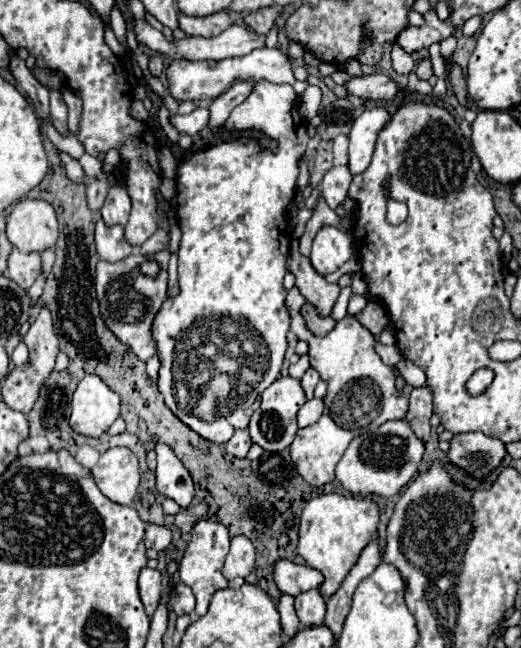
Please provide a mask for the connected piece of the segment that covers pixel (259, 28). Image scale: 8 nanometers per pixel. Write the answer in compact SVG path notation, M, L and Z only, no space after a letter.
M262 8L262 10L256 10L256 12L250 12L244 16L244 22L248 28L252 28L254 32L258 34L268 34L272 26L274 26L274 20L276 20L278 12L276 8Z

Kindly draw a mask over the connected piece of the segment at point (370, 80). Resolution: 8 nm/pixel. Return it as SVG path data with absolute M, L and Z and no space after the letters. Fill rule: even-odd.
M368 74L360 78L350 78L346 82L346 90L362 100L378 100L378 102L388 102L394 100L402 88L388 76L384 74Z

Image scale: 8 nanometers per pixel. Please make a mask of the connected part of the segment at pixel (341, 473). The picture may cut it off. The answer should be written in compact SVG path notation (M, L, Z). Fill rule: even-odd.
M406 420L384 422L376 430L362 434L350 442L336 466L336 480L352 494L396 496L418 472L424 456L424 442L416 438Z

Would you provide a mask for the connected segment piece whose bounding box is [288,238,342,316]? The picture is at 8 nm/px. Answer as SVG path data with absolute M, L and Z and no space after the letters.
M296 238L290 244L288 270L296 274L296 288L316 308L318 316L330 316L342 288L338 284L326 282L324 276L320 276L312 268L310 260L298 252L298 240Z

